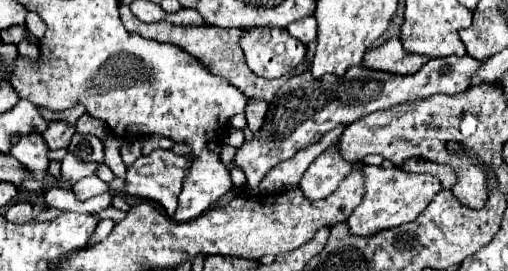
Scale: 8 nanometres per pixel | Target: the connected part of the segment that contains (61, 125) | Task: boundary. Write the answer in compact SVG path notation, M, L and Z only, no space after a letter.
M50 122L48 130L42 134L42 138L50 150L58 150L58 148L70 146L70 138L74 136L74 132L76 132L76 128L68 126L66 122Z

